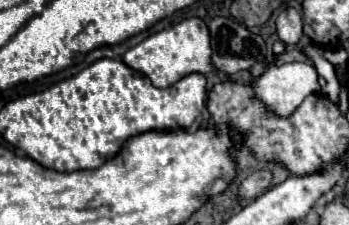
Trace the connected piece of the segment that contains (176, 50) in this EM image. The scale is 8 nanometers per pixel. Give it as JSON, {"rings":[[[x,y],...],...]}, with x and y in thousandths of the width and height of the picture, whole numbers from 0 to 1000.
{"rings":[[[544,76],[527,84],[521,102],[499,111],[487,138],[458,138],[430,156],[424,173],[413,173],[407,191],[395,191],[390,209],[367,218],[350,253],[350,271],[378,298],[395,324],[413,324],[441,387],[470,396],[499,378],[510,351],[521,351],[539,324],[596,324],[613,316],[607,280],[602,280],[602,156],[596,156],[596,120],[585,93],[573,93],[567,76]]]}

